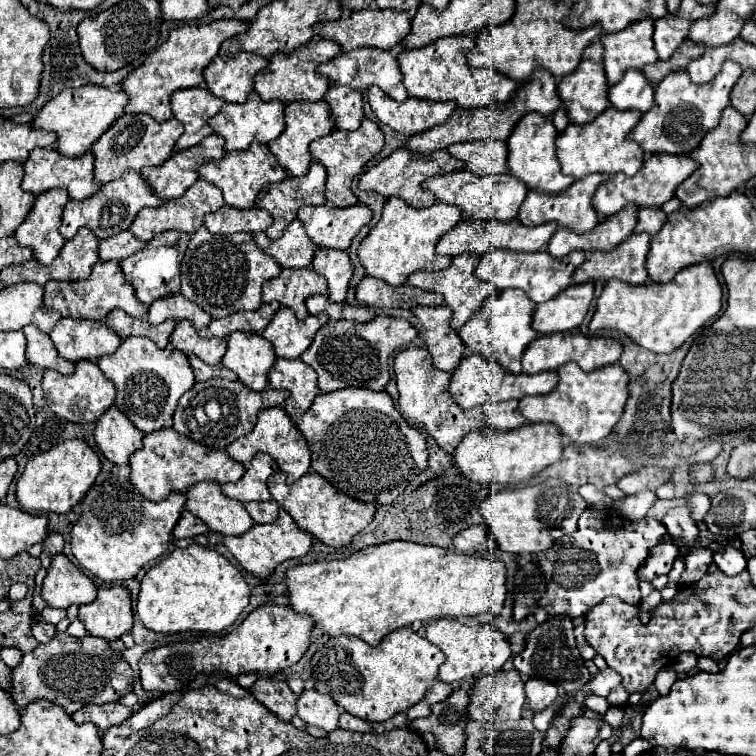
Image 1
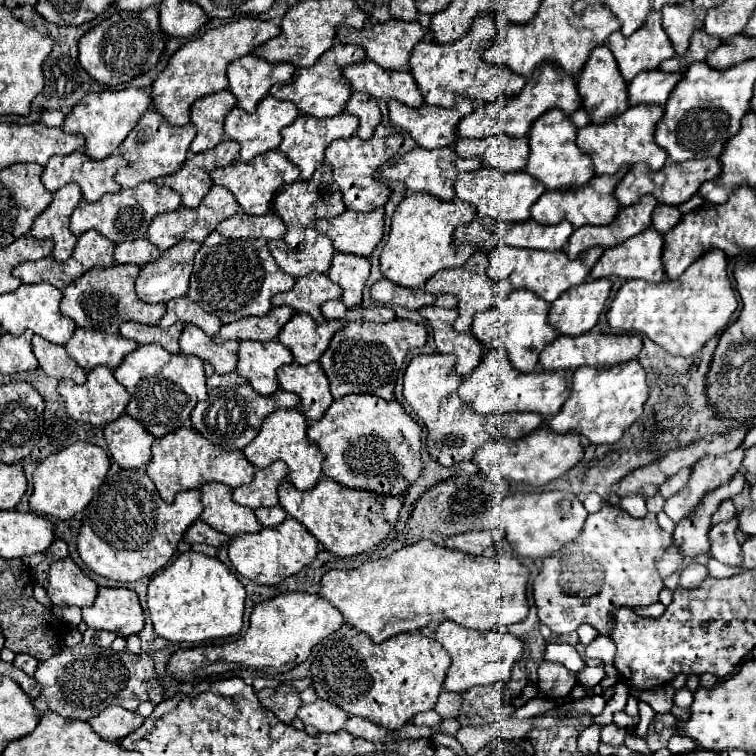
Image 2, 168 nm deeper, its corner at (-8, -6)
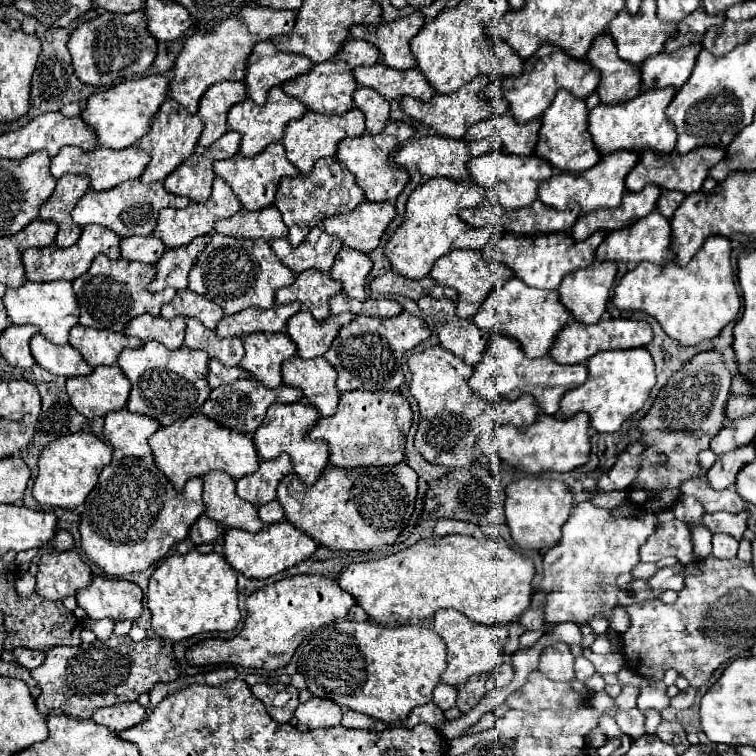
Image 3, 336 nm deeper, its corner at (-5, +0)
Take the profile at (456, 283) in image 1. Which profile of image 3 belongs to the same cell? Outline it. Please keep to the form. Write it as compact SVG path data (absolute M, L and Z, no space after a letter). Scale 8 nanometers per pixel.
M457 249L457 251L451 251L447 255L443 255L441 259L435 261L431 273L429 273L431 279L435 279L439 285L445 285L445 287L451 287L459 293L459 317L461 319L473 319L473 315L477 313L479 305L485 301L485 297L501 287L505 281L509 281L513 277L511 269L497 263L497 261L485 261L481 251L475 251L475 249Z

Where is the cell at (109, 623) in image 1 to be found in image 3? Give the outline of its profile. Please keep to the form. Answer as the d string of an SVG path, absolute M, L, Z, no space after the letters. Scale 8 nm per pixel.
M93 577L91 585L77 591L77 603L87 611L91 619L131 619L141 615L143 593L139 585L125 579Z

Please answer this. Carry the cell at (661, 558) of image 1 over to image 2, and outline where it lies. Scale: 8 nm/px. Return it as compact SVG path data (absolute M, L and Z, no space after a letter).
M740 469L738 473L732 475L732 479L716 489L712 489L702 503L690 513L686 515L674 531L674 541L676 545L680 545L680 549L684 549L686 557L696 557L698 553L710 553L710 543L708 543L708 531L712 527L710 517L714 515L714 511L718 509L718 505L734 495L738 495L746 485L746 471Z

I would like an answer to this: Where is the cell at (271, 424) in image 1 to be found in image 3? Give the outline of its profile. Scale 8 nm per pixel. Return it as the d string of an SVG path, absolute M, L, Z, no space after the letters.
M305 401L297 403L275 403L269 407L265 421L255 431L253 441L261 459L275 459L279 453L289 453L295 473L303 479L305 485L313 485L317 477L323 473L325 465L329 463L329 447L325 441L311 441L309 433L317 421L317 409L307 405Z

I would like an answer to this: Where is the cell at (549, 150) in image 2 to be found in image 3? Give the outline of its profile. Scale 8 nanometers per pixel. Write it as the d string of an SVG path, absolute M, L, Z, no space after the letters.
M557 91L553 103L541 117L541 131L539 131L539 141L533 151L539 159L547 161L553 169L565 171L565 173L583 173L591 169L601 155L597 155L593 147L593 139L587 131L587 107L585 101L575 99L567 91Z

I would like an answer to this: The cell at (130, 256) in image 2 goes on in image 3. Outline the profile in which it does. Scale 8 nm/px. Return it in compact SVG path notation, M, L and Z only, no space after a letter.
M153 235L121 239L121 257L123 259L155 265L163 253L165 253L165 245L161 243L161 239L157 239Z

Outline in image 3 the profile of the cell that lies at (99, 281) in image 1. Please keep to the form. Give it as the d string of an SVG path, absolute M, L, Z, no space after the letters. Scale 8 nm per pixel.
M97 255L89 271L73 281L73 291L77 295L79 313L81 313L79 323L83 327L123 331L125 325L141 313L149 313L157 317L161 305L173 299L175 289L165 289L161 293L149 293L145 287L153 279L153 275L155 275L153 265L125 261L125 259L109 259L105 255Z

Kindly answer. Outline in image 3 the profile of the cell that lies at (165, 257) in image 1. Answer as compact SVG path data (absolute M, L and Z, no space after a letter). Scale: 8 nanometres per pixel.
M197 237L193 243L181 247L181 249L167 249L165 255L157 261L157 275L153 277L153 283L149 283L149 291L161 291L165 287L173 289L185 289L187 287L187 275L199 255L199 251L209 243L207 237Z

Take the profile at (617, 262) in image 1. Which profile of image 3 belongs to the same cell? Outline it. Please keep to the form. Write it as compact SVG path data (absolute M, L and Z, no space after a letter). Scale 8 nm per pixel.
M657 211L649 213L645 219L639 219L633 223L633 227L621 229L621 231L611 231L607 239L597 247L597 261L615 261L615 263L655 263L655 265L665 265L673 261L673 253L669 249L671 243L671 225L669 219L659 215Z

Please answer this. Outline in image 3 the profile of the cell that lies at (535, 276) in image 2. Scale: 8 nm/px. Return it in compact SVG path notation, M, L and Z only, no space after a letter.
M597 231L593 233L587 241L573 241L571 237L563 235L563 233L551 233L551 235L541 235L541 237L519 237L519 235L503 235L499 241L489 243L483 249L483 257L489 261L499 261L505 263L515 277L519 277L523 283L527 283L529 287L537 287L537 289L557 289L561 279L579 267L587 267L593 263L595 257L595 249L599 247L599 243L603 241L605 233Z

